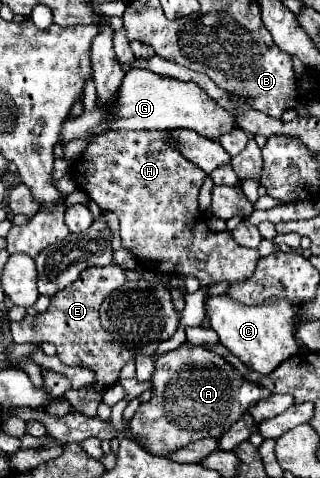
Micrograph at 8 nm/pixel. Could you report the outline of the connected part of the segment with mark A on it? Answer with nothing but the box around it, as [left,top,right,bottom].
[129,344,245,456]

